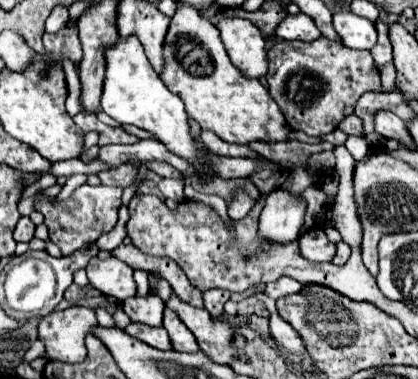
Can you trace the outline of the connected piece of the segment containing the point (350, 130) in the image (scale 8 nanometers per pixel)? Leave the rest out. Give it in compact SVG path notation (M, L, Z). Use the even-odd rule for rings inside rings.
M352 114L352 116L346 116L346 120L342 120L338 128L340 128L342 132L346 132L346 134L356 134L356 136L360 136L360 134L362 134L362 120Z

